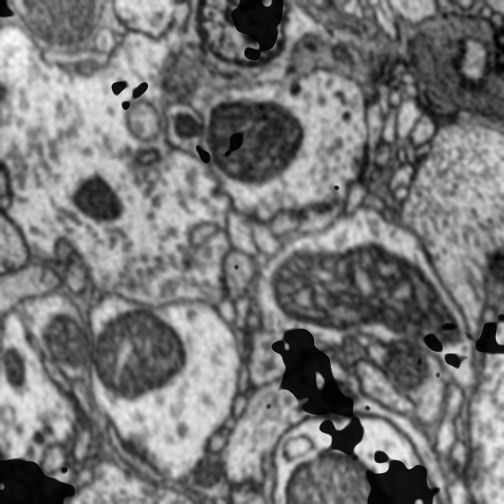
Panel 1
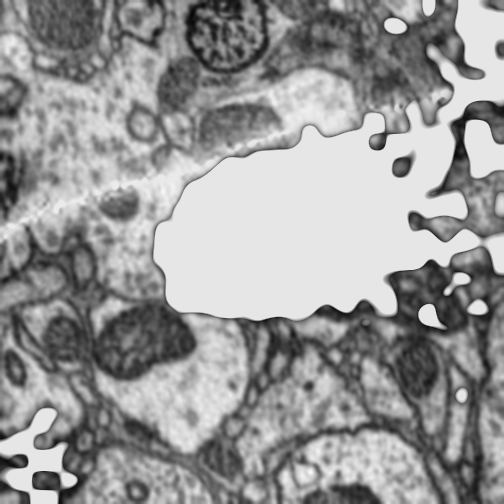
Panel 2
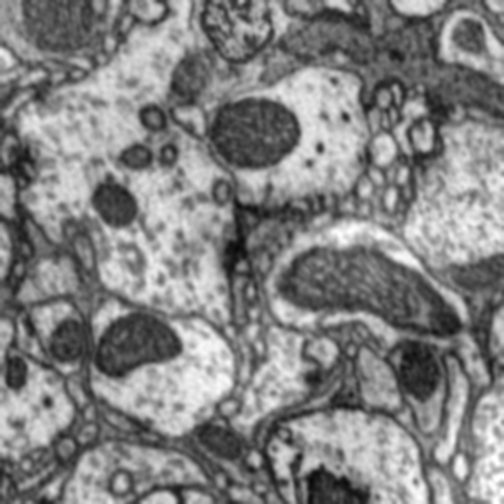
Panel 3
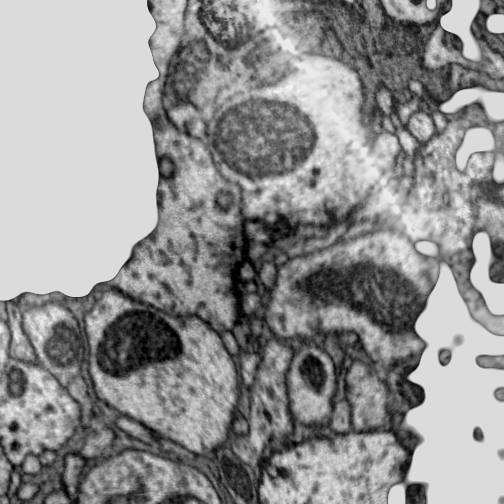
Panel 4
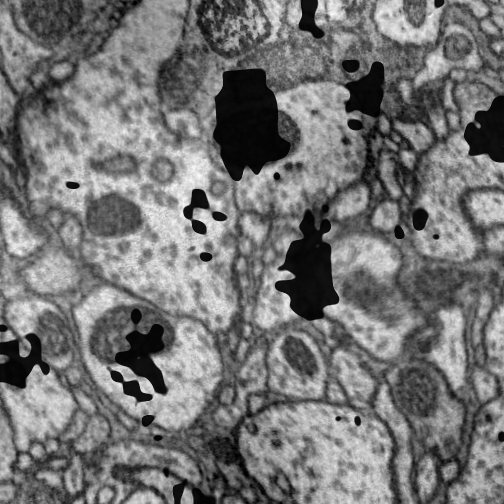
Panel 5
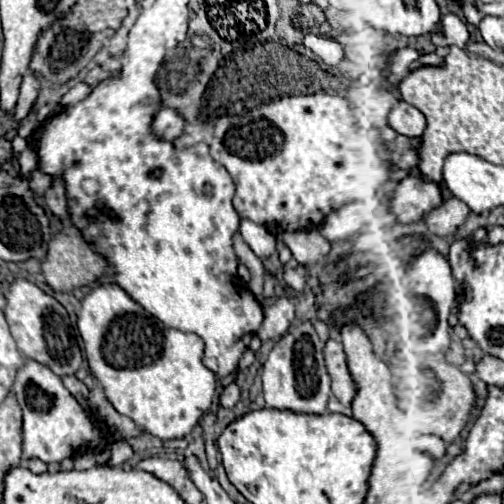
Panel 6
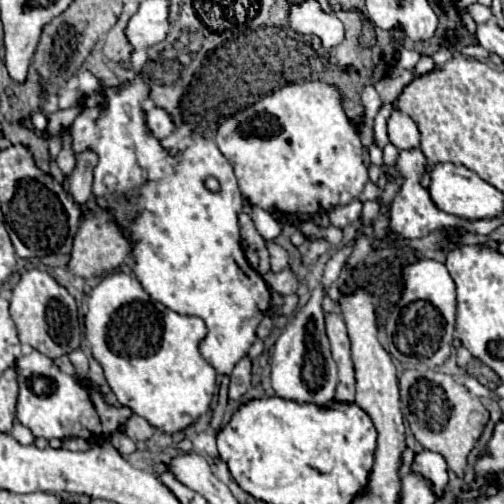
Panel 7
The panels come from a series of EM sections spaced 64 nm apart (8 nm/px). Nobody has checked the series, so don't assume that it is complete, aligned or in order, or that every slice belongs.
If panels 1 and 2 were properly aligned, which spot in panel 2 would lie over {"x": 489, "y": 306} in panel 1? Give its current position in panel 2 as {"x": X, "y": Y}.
{"x": 496, "y": 292}

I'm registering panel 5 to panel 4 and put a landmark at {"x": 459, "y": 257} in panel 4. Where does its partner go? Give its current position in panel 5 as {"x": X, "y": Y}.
{"x": 470, "y": 268}

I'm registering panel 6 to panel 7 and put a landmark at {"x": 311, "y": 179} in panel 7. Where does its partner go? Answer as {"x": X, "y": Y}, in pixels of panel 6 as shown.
{"x": 304, "y": 189}

